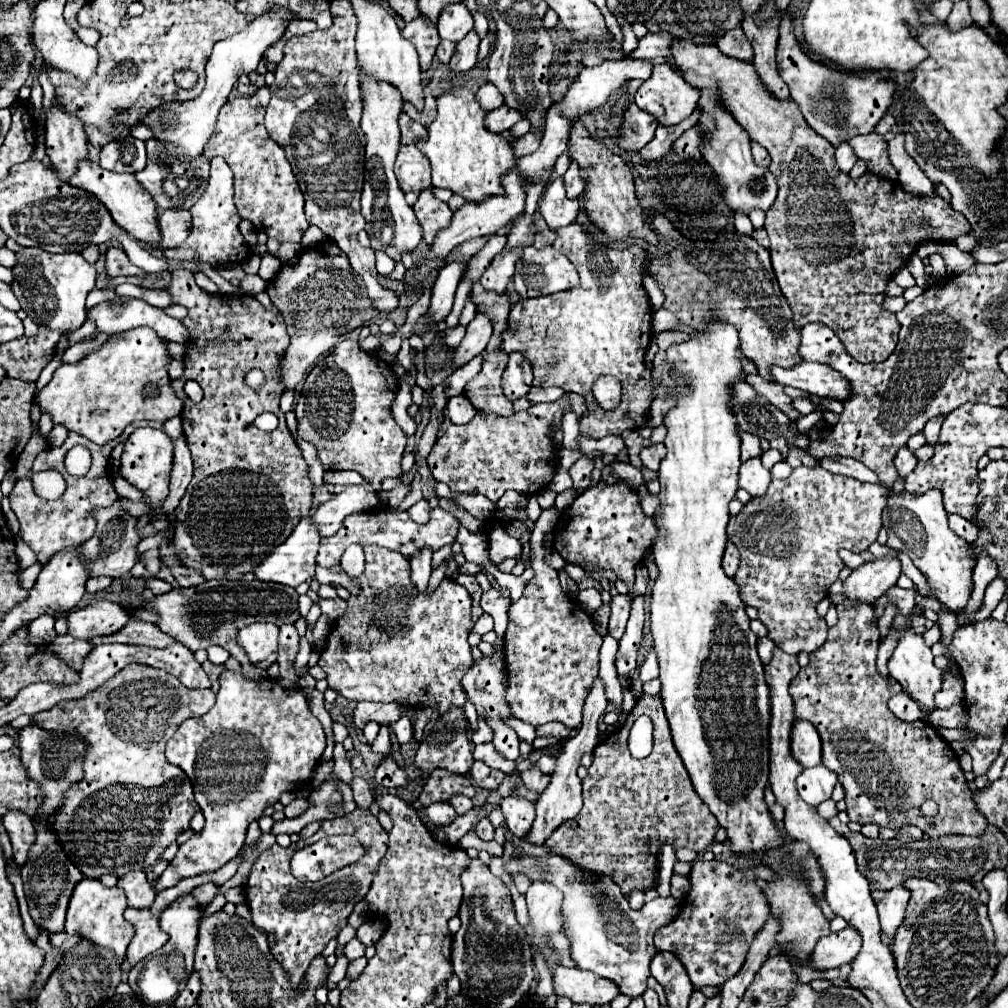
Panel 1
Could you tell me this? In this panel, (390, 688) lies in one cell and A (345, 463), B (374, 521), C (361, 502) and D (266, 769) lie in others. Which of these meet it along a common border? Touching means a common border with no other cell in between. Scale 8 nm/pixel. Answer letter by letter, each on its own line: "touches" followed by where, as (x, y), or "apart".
A: apart
B: touches (390, 549)
C: apart
D: apart

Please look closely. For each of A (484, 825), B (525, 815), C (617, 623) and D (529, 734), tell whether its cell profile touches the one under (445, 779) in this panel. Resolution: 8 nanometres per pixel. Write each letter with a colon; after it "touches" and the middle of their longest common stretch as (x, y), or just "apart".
A: apart
B: apart
C: apart
D: apart

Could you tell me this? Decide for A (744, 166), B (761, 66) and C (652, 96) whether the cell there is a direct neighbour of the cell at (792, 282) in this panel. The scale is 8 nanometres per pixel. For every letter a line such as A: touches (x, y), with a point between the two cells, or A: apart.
A: touches (728, 110)
B: touches (764, 85)
C: touches (686, 80)

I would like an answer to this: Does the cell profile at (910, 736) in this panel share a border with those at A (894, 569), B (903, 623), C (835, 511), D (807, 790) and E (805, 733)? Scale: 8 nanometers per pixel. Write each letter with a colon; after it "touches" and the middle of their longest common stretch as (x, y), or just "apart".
A: touches (859, 604)
B: touches (897, 681)
C: touches (823, 643)
D: touches (831, 770)
E: touches (818, 734)

